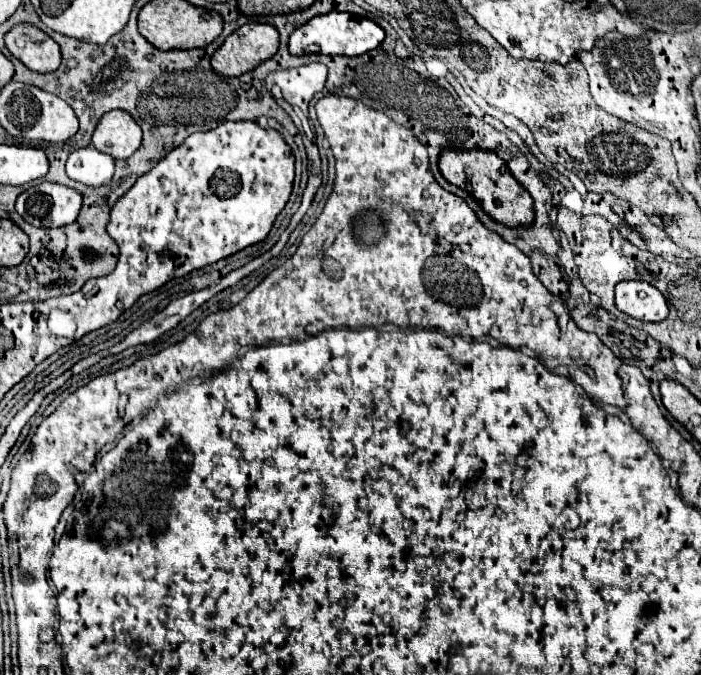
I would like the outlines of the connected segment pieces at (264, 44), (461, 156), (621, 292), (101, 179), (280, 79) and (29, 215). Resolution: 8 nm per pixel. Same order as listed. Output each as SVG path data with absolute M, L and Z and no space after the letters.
M247 23L231 33L213 53L211 67L223 77L239 77L271 59L279 47L279 33L273 25Z
M475 149L473 151L445 151L439 159L439 169L451 185L457 185L465 189L469 195L473 195L493 221L509 225L509 227L523 227L523 225L533 223L533 199L513 179L505 161L501 161L495 153L475 151Z
M621 281L615 289L615 305L621 313L651 323L663 321L669 313L665 297L645 281Z
M95 147L77 149L67 159L67 175L73 181L79 181L87 187L109 185L113 179L115 159L107 153L97 151Z
M309 63L297 69L269 73L265 85L303 133L303 117L307 117L307 105L313 99L315 91L321 91L325 87L325 81L327 67L321 63Z
M43 181L23 191L15 201L15 209L35 227L63 227L77 219L81 195L65 185Z

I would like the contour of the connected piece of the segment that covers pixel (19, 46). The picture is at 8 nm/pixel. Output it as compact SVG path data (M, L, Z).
M15 25L5 35L5 45L31 71L51 73L61 65L59 45L33 25Z

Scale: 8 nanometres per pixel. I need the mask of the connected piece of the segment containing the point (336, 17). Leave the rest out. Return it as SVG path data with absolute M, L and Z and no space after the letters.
M331 11L325 15L317 15L311 21L297 27L289 37L289 53L291 55L309 55L309 53L323 53L323 55L345 55L345 57L357 57L371 49L375 49L383 41L385 33L383 29L373 23L371 19Z

